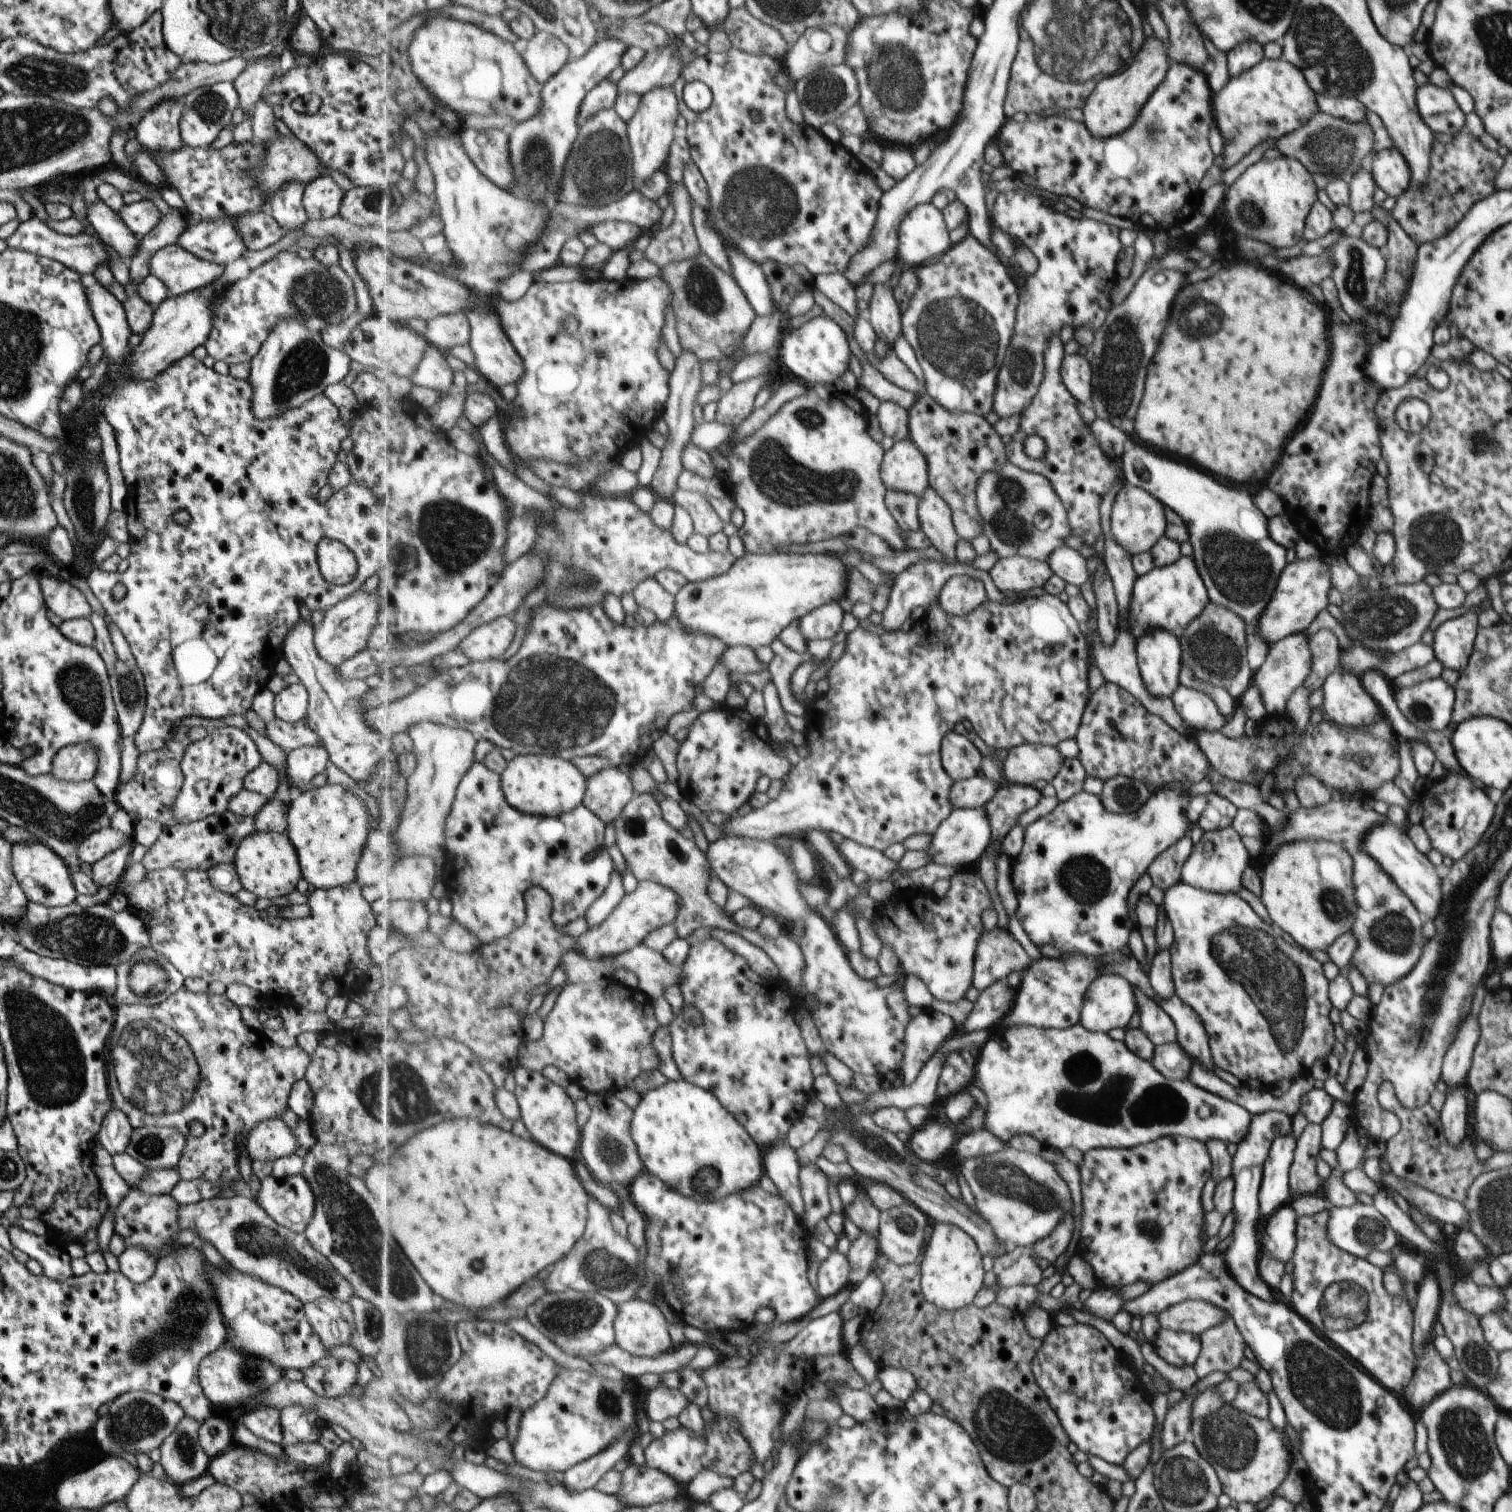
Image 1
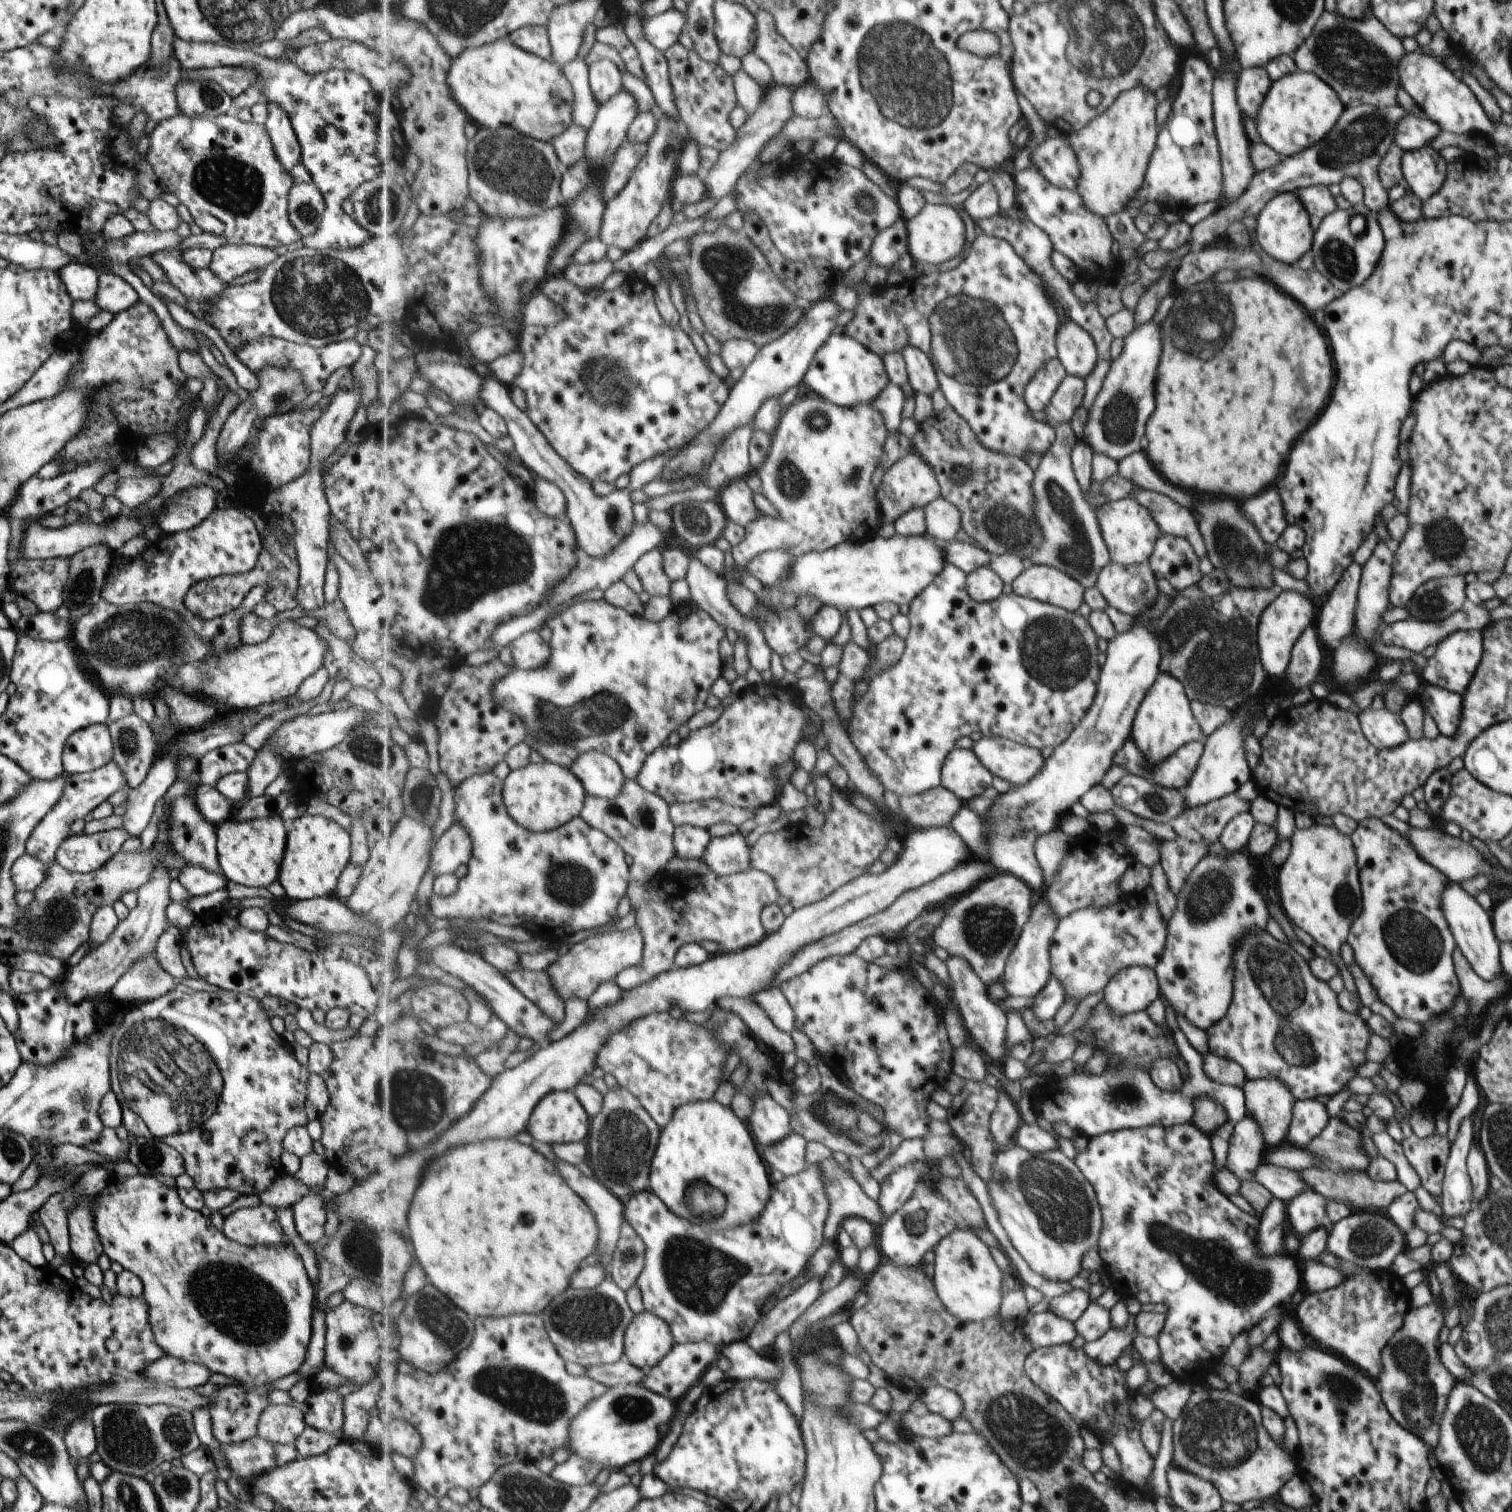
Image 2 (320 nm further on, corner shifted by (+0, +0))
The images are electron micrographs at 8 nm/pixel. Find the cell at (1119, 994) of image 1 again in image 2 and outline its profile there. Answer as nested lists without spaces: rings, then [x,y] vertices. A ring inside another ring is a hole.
[[[1132,966],[1115,973],[1103,988],[1103,1001],[1115,1015],[1128,1016],[1146,1010],[1160,997],[1159,980],[1155,970]]]

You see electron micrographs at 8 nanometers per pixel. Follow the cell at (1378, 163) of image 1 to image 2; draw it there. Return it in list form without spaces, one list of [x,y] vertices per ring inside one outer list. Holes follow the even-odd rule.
[[[1427,146],[1404,151],[1400,169],[1410,192],[1422,202],[1435,194],[1444,184],[1444,178],[1447,176],[1446,164],[1438,151]]]

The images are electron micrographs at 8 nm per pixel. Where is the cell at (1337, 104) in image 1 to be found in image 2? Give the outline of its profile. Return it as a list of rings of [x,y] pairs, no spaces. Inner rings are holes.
[[[1422,114],[1420,117],[1405,115],[1397,123],[1394,142],[1402,151],[1412,151],[1429,146],[1439,134],[1440,126]]]

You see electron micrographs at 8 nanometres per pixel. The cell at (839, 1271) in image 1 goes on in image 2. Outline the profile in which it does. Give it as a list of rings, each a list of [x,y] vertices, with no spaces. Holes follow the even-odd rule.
[[[821,1279],[810,1280],[792,1295],[775,1304],[770,1311],[763,1313],[746,1341],[757,1352],[773,1348],[779,1334],[789,1331],[798,1318],[815,1304],[822,1294]]]

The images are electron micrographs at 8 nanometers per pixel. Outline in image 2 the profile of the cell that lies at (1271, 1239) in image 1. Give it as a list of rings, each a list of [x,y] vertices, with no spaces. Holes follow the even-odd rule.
[[[1303,1189],[1298,1195],[1284,1203],[1287,1220],[1291,1228],[1305,1236],[1310,1230],[1323,1224],[1325,1218],[1326,1198],[1311,1189]]]

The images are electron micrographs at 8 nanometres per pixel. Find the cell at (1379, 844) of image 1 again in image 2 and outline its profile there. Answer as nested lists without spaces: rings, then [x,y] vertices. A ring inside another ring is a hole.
[[[1451,883],[1444,888],[1441,897],[1445,920],[1452,931],[1456,947],[1461,951],[1471,970],[1484,981],[1493,981],[1503,976],[1500,965],[1499,940],[1492,930],[1490,912],[1483,910],[1473,896],[1465,892],[1458,883]]]

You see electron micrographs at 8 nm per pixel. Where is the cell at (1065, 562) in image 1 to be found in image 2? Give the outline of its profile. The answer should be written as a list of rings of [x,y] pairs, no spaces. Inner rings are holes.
[[[1148,561],[1125,566],[1110,562],[1099,571],[1094,586],[1104,596],[1108,606],[1112,606],[1130,617],[1139,617],[1148,608],[1151,608],[1156,596],[1160,594],[1155,587],[1155,580]]]

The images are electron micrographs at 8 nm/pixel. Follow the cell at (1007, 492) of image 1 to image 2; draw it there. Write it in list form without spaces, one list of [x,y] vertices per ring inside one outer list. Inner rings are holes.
[[[1069,421],[1054,426],[1056,438],[1051,449],[1041,458],[1033,483],[1036,494],[1036,520],[1045,535],[1043,546],[1029,556],[1030,564],[1052,566],[1076,579],[1082,587],[1093,588],[1099,571],[1111,562],[1111,553],[1100,534],[1095,511],[1087,504],[1080,491],[1069,454],[1077,441]]]

